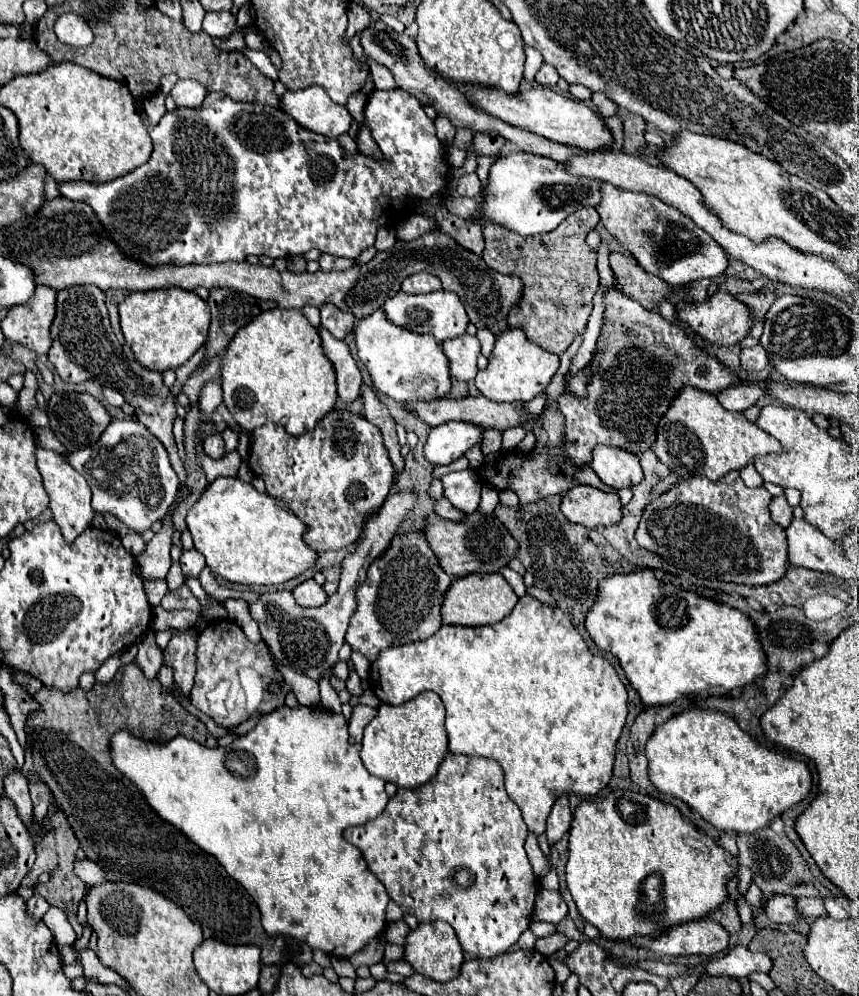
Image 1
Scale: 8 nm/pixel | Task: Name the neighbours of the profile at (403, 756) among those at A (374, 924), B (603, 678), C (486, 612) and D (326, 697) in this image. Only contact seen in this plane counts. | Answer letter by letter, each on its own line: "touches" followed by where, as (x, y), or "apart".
A: touches (367, 768)
B: touches (443, 704)
C: apart
D: apart

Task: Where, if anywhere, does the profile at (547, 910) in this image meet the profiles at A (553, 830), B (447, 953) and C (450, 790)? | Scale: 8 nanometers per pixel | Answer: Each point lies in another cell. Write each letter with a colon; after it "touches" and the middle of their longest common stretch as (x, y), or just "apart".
A: apart
B: apart
C: touches (534, 903)

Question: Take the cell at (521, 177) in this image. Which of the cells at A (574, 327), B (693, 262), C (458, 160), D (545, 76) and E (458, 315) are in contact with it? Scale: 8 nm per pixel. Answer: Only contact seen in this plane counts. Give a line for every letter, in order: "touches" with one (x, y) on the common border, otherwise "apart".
A: touches (540, 232)
B: touches (600, 194)
C: apart
D: apart
E: apart

